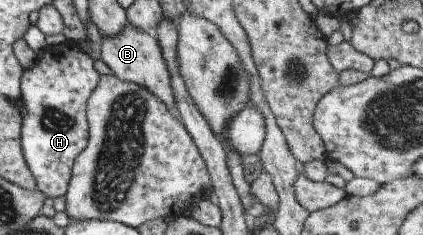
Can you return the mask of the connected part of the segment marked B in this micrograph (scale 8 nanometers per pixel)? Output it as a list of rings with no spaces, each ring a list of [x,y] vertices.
[[[126,21],[117,35],[102,37],[99,55],[101,61],[110,69],[110,73],[120,82],[133,82],[142,85],[153,95],[156,95],[166,105],[170,113],[177,116],[166,63],[153,34],[133,27]]]

